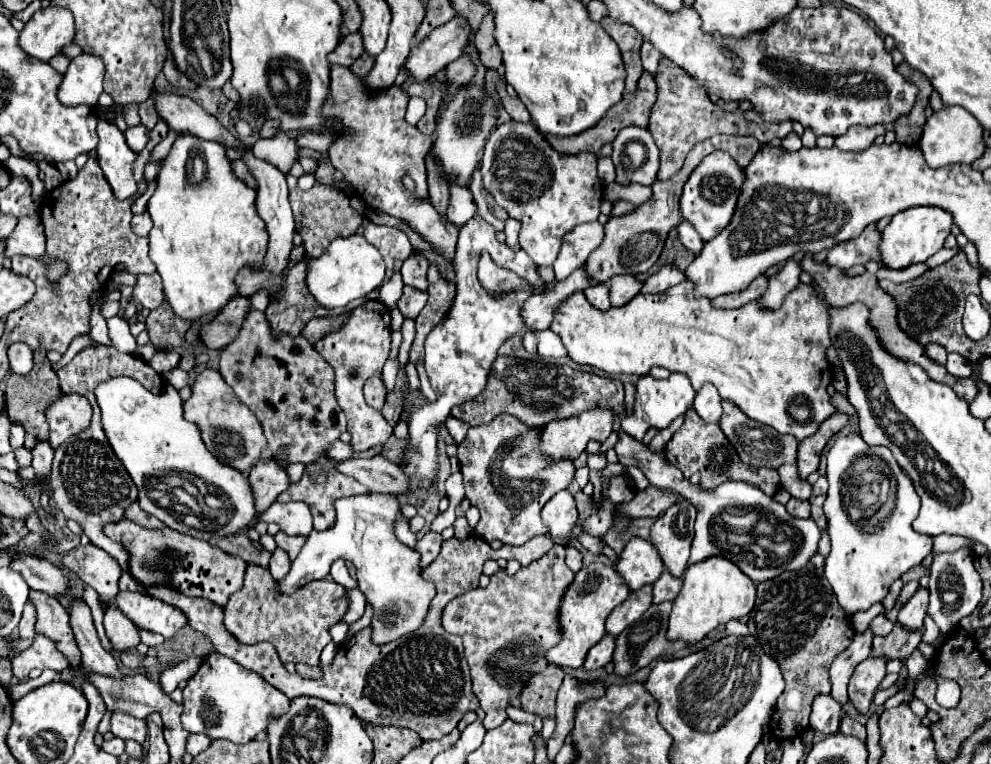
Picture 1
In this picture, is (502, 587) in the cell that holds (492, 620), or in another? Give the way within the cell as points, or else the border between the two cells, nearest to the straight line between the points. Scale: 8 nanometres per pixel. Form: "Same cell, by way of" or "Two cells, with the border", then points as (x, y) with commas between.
Same cell, by way of (499, 620), (500, 601)

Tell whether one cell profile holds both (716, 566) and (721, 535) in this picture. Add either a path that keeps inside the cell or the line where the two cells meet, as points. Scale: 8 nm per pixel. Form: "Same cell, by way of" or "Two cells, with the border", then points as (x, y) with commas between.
Two cells, with the border (688, 566), (707, 560), (711, 556), (722, 556), (733, 561), (755, 582)

